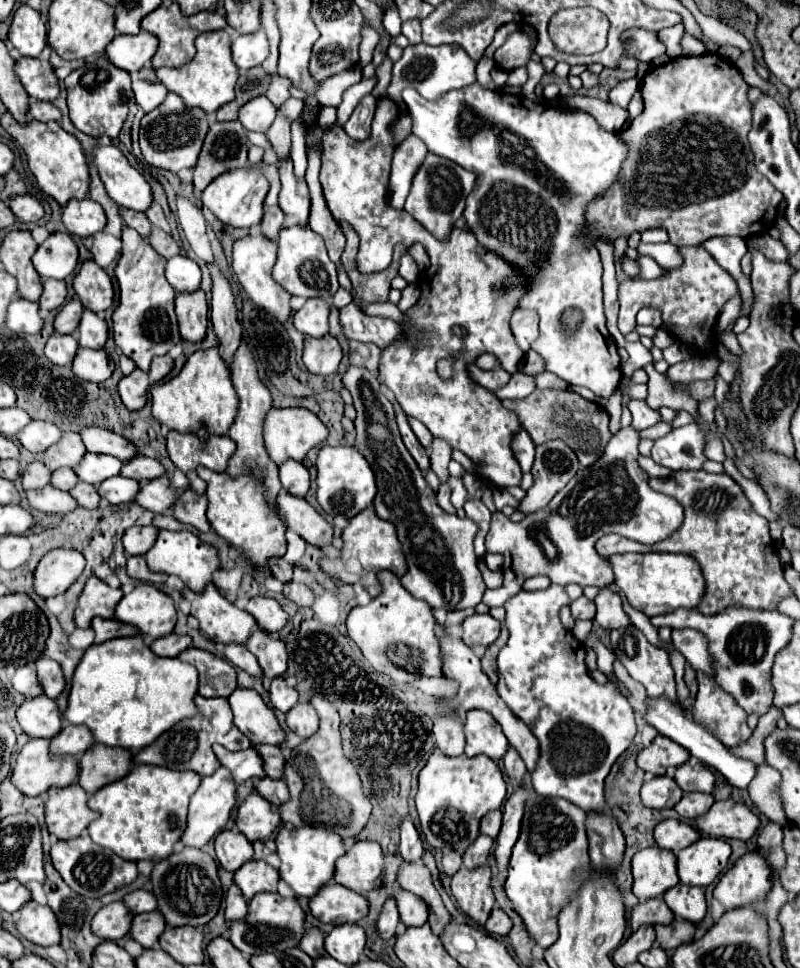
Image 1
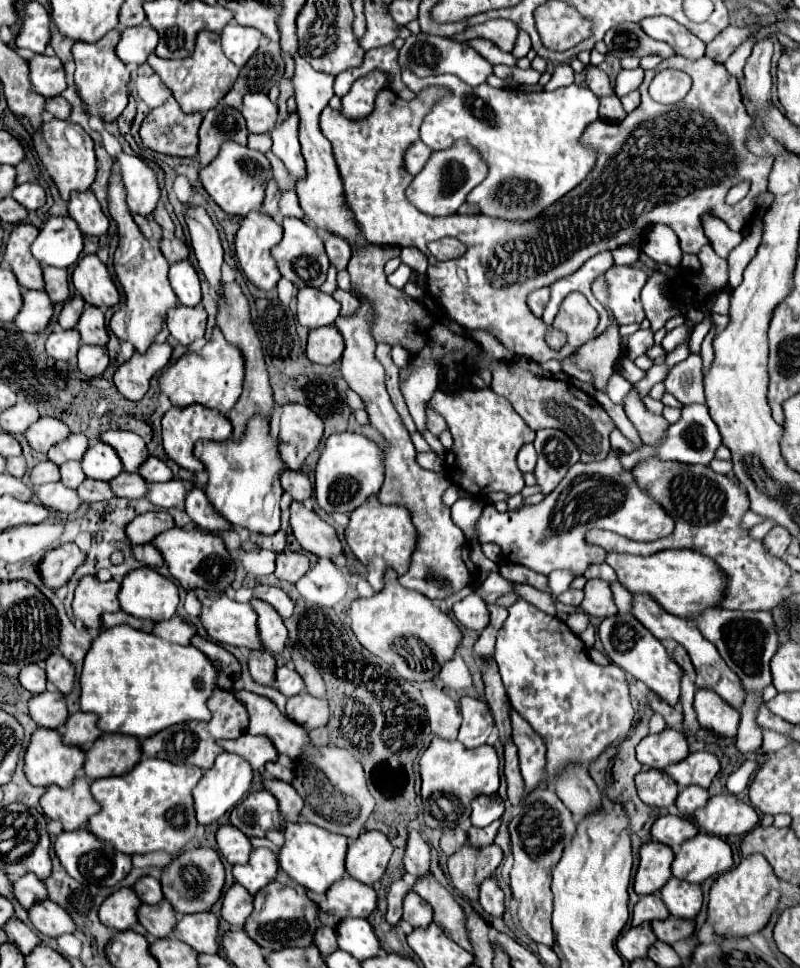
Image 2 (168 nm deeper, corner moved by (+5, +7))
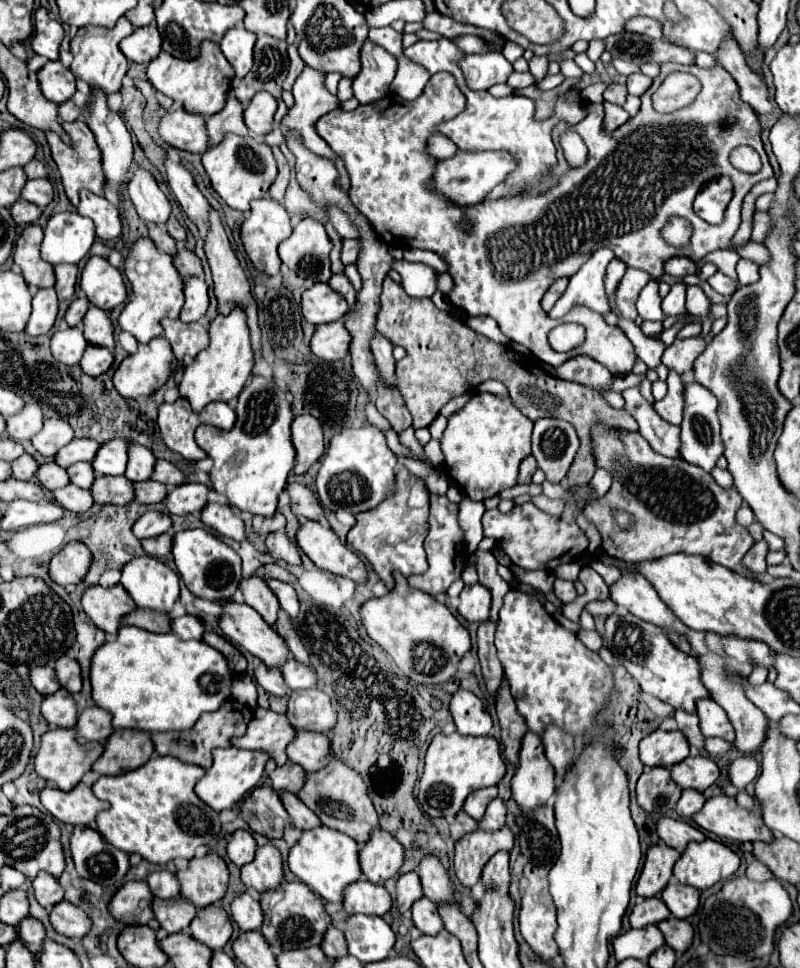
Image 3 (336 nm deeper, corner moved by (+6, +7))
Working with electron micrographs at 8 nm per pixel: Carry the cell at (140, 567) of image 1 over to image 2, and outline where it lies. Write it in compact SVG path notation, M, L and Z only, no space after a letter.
M152 543L132 545L132 553L134 553L134 557L136 557L142 565L146 565L146 567L158 569L158 567L162 567L162 563L164 563L160 551L156 551L156 547L152 547Z

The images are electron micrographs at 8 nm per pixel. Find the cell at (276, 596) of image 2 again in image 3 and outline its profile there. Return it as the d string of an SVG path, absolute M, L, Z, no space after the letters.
M271 579L267 581L269 589L277 595L279 599L279 605L289 613L289 617L295 617L297 611L299 611L299 601L297 601L297 593L291 585L283 583L283 581L277 581L277 579Z

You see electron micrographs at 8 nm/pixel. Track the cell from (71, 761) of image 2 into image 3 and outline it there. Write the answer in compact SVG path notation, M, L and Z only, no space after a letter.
M53 729L43 733L41 737L41 745L35 753L33 765L39 777L43 777L45 781L55 783L55 787L59 787L61 791L69 791L73 789L81 777L91 771L91 765L95 763L95 759L101 755L101 745L99 743L87 743L81 745L75 741L75 731L73 729Z

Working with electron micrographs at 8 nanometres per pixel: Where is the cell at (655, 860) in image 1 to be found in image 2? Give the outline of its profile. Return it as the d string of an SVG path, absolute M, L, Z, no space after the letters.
M648 841L640 847L640 863L634 879L634 891L638 895L658 893L662 885L672 877L670 865L674 861L674 853L670 847L658 841Z

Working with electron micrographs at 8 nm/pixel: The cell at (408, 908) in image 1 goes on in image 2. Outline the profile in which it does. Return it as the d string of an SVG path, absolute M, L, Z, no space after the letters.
M410 891L404 899L404 921L408 921L414 927L428 927L432 923L434 911L432 907L414 891Z

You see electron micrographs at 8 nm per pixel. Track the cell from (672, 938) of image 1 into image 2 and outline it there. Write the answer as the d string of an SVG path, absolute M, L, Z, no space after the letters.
M668 917L664 921L652 921L654 933L660 941L674 945L676 941L688 939L694 933L694 921L692 919L678 919L678 917Z

